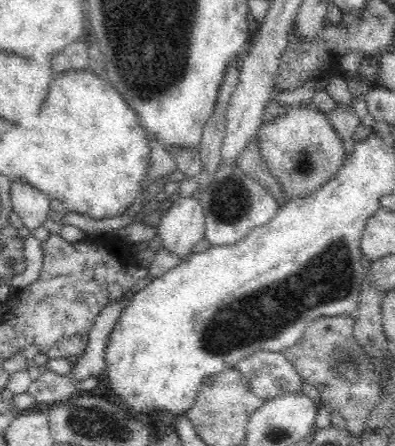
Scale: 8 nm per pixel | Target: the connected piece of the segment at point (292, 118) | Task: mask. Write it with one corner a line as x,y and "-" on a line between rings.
310,104
287,106
283,116
264,121
255,138
266,168
280,183
281,189
290,199
307,197
309,194
316,192
321,186
324,186
340,170
346,156
342,144
343,139
333,129
327,113
312,108

